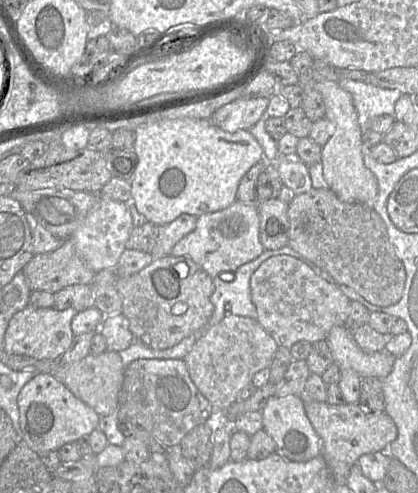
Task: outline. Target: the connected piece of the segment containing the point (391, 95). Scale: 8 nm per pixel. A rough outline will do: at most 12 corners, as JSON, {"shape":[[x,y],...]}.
{"shape":[[350,79],[352,97],[362,133],[372,118],[395,116],[399,90]]}

